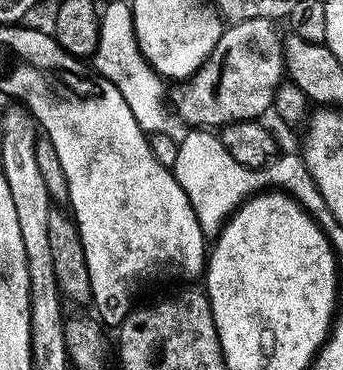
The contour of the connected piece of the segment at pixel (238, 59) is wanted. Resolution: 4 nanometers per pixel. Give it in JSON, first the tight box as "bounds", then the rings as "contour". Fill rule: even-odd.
{"bounds":[172,18,286,128],"contour":[[[267,18],[230,23],[204,64],[186,81],[172,87],[172,109],[186,127],[220,128],[227,123],[254,121],[260,119],[261,114],[272,109],[274,96],[286,75],[284,39],[275,26],[276,23]]]}

